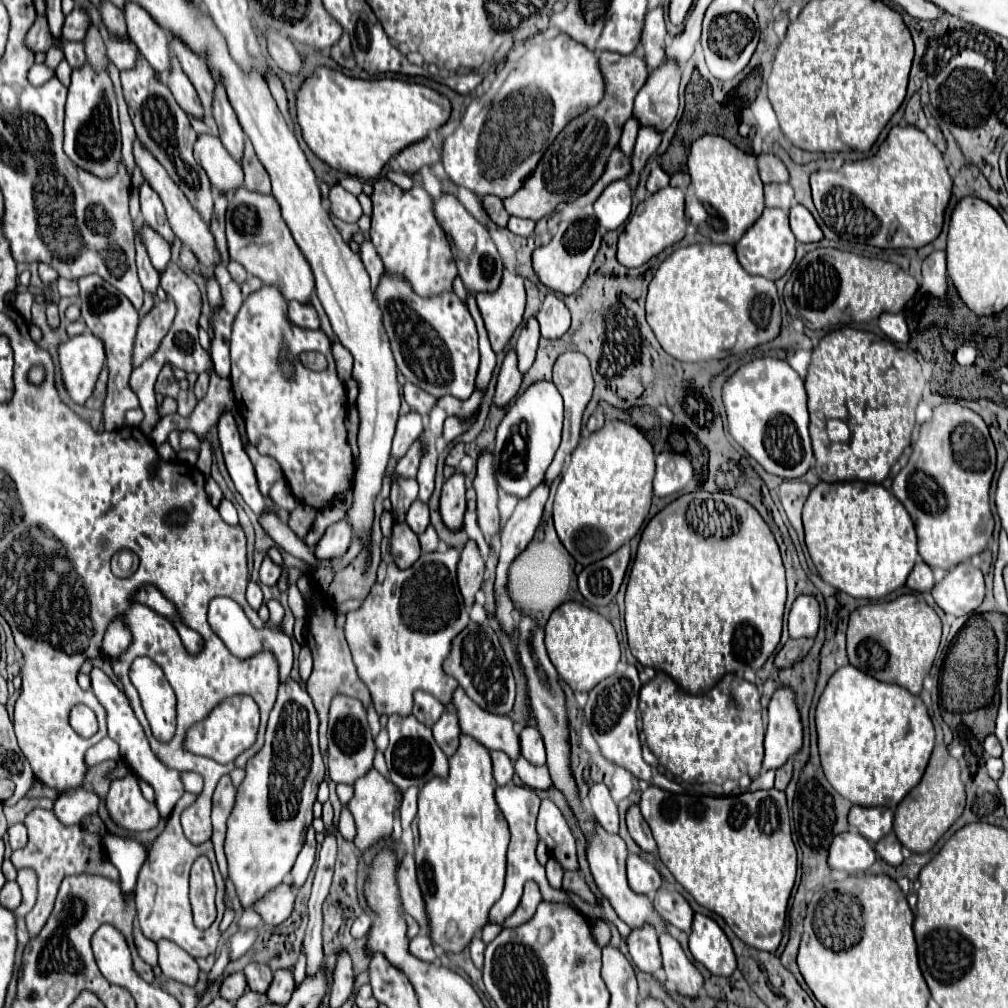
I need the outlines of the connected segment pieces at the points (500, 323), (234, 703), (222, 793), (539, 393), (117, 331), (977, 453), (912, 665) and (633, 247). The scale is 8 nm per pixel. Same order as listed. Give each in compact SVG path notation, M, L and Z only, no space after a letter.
M505 270L499 290L495 290L493 294L481 292L475 298L483 316L493 352L499 354L511 340L513 332L523 322L523 314L525 314L523 278Z
M233 696L221 702L205 720L197 722L186 734L183 747L195 754L213 758L215 762L227 764L233 762L243 750L247 750L255 742L255 734L259 728L259 708L249 696Z
M221 778L215 794L213 794L213 836L211 842L215 846L215 854L217 854L217 862L219 862L219 870L224 878L224 882L228 877L228 866L225 854L223 854L223 838L225 838L225 822L231 814L231 808L235 804L235 794L237 790L231 784L231 778Z
M553 382L531 384L509 408L503 422L497 428L497 444L493 450L493 460L497 468L497 484L519 498L529 496L543 478L545 468L549 468L563 428L563 400Z
M91 274L85 278L79 278L79 296L81 296L81 318L87 324L87 330L95 334L105 344L105 356L109 366L109 380L107 380L107 396L103 402L103 426L105 430L115 430L125 426L125 412L131 408L139 408L137 396L129 390L129 374L133 370L131 354L133 354L133 342L137 334L139 316L133 304L117 292L109 282L101 280L101 276Z
M947 402L935 408L933 418L921 424L917 442L913 444L913 454L905 468L893 480L893 494L907 508L919 538L919 556L931 568L949 570L971 556L985 550L993 536L993 514L989 506L989 488L995 474L995 446L989 436L989 428L979 414L957 404Z
M903 594L897 600L891 602L875 602L867 604L863 608L857 608L849 616L849 628L847 628L847 654L849 662L859 668L861 672L881 680L891 682L897 686L907 688L911 694L919 694L923 688L923 678L929 674L937 648L941 640L941 618L937 612L917 594Z
M667 186L661 192L655 192L647 196L637 210L631 214L629 222L625 224L625 230L619 236L619 250L617 250L617 260L621 260L623 266L633 268L633 266L643 266L647 260L663 252L665 248L677 244L685 236L685 194L681 188Z

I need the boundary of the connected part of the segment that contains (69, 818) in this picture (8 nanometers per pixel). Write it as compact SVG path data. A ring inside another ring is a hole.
M77 788L77 792L65 792L57 796L51 810L57 816L57 820L61 820L61 824L73 826L79 824L85 816L97 812L97 808L99 808L99 796L95 792Z

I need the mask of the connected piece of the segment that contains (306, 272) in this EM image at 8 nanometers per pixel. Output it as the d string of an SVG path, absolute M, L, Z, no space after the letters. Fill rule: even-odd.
M239 188L227 208L227 244L229 256L237 260L251 276L261 278L269 286L277 286L287 300L311 304L315 280L305 256L297 248L289 226L285 224L277 200Z

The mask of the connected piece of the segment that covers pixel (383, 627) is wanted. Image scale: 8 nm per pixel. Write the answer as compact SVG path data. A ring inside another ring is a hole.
M449 548L443 554L439 554L439 552L421 554L419 560L407 570L399 570L393 562L389 562L385 582L373 584L373 588L371 588L369 596L363 600L363 604L357 610L347 614L347 622L343 628L345 638L351 648L357 674L369 688L373 706L379 714L387 714L387 716L411 714L415 690L425 690L425 692L433 694L439 702L449 704L453 688L457 688L457 680L447 676L443 672L441 664L451 650L451 640L469 622L467 608L465 608L461 592L457 588L457 562L459 562L459 552L455 548Z

